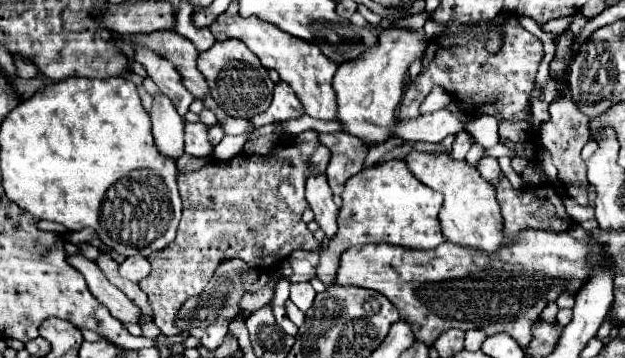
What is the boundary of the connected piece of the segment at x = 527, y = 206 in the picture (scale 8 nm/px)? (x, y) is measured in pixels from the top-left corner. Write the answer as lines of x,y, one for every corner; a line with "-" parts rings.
501,177
497,183
497,201
501,205
503,215
503,235
509,241
515,241
519,231
533,227
533,229
555,229
555,231
569,231
573,219
567,215
565,205
553,187
523,187
515,191
507,177

